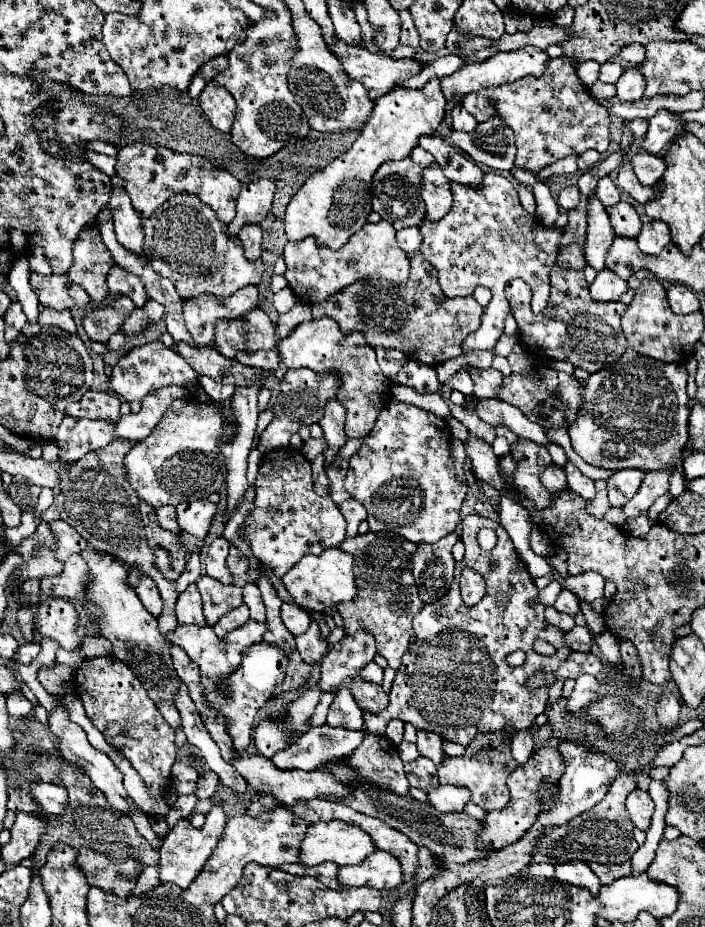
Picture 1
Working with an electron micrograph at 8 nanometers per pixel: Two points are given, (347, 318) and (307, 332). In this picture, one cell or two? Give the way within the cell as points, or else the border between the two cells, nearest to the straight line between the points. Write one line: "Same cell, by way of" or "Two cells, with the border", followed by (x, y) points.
Two cells, with the border (313, 318), (319, 319), (326, 316), (331, 320), (337, 321), (342, 333), (346, 335), (360, 332), (363, 338), (365, 338), (366, 343), (374, 348)

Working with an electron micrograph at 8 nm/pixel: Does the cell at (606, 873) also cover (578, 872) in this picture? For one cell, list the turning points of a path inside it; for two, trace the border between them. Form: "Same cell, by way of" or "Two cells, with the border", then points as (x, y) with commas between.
Two cells, with the border (589, 864), (591, 870), (596, 874), (596, 877), (600, 879), (601, 884)

